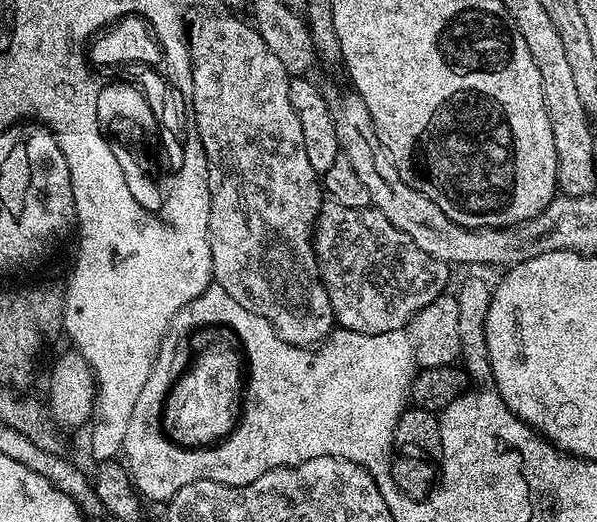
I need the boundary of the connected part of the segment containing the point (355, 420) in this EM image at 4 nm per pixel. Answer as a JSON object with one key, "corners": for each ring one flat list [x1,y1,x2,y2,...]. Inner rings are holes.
{"corners":[[211,284,203,294,196,296,196,300,184,304,184,308,180,308,180,312,176,312,176,316,171,320,168,332,160,344,158,355,154,358,152,372,148,372,148,381,144,384,144,388,136,400,136,408,132,408,132,420,128,420,128,432,124,435,122,448,125,465,129,469,131,478,134,479,134,489,143,499,149,500,151,498,154,502,166,504,176,496,176,492,180,492,180,488,184,488,184,484,192,484,196,480,212,480,229,486,243,486,260,476,264,476,264,472,275,470,281,466,295,466,304,460,312,460,316,456,332,456,355,462,357,466,364,467,374,477,374,483,379,486,382,482,382,338,378,334,357,334,351,330,342,329,342,338,338,338,338,342,346,342,346,338,350,338,350,342,354,342,354,346,350,346,350,354,346,354,346,346,334,346,334,350,330,350,330,354,322,354,322,358,330,358,330,362,318,362,318,358,310,358,310,366,294,366,294,362,306,362,306,358,294,358,294,345,284,341,267,322,259,320,255,314,248,312,248,308,240,308,240,304,236,304,232,300,232,296,228,296,228,292,224,292,224,288,220,288,217,284],[215,320,217,322,230,322,230,326,234,326,234,330,238,330,238,334,242,334,242,338,246,338,246,350,250,350,250,358,254,362,254,382,250,382,250,402,246,402,246,422,242,422,242,430,238,430,238,434,234,434,234,438,230,438,230,442,226,442,226,446,222,446,222,450,214,450,214,454,210,454,199,450,185,450,178,448,176,444,168,444,168,440,161,435,163,413,161,405,163,395,168,393,167,387,186,360,186,330,190,330,190,326,194,326,198,322,215,322]]}

